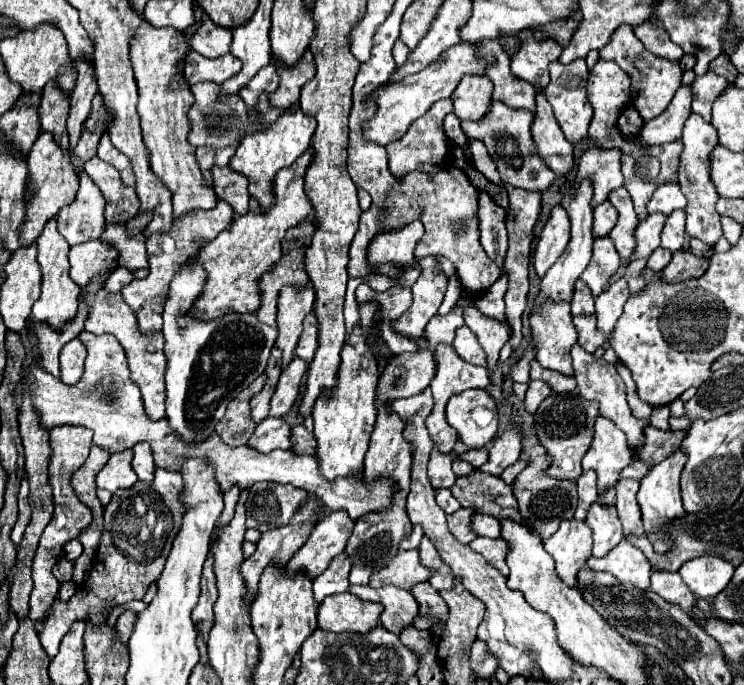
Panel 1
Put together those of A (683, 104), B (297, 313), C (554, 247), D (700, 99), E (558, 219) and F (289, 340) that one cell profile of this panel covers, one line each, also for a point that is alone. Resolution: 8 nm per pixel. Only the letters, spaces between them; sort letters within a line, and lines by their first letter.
A
B F
C E
D

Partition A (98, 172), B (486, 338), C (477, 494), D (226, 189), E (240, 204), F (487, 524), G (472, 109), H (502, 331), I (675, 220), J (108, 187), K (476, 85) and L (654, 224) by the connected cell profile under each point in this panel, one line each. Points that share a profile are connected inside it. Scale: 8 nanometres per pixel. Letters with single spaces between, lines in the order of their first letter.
A J
B H
C
D E
F
G K
I
L

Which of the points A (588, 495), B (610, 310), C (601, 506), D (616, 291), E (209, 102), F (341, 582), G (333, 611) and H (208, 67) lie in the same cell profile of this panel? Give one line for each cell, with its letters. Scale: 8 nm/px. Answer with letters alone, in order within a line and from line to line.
A
B D
C
E
F
G
H

